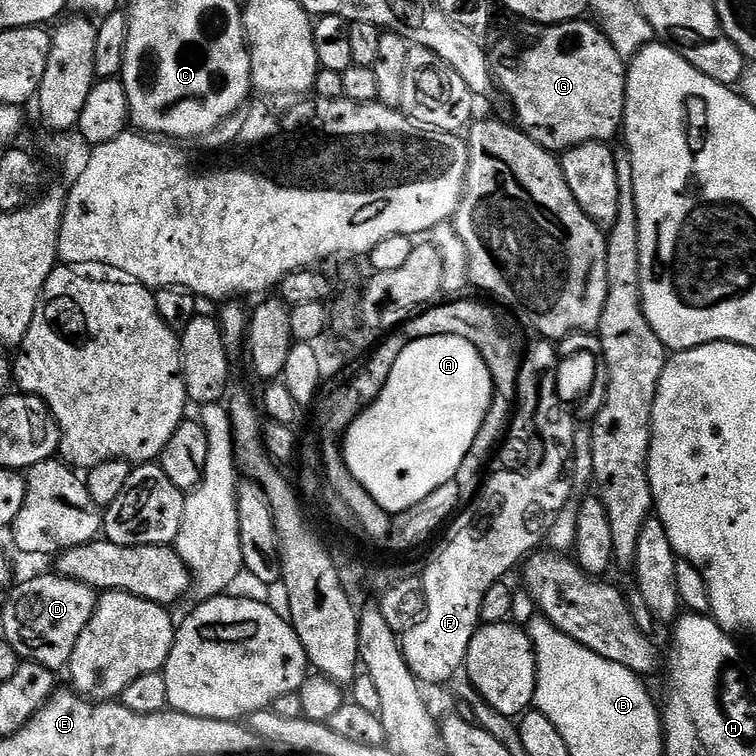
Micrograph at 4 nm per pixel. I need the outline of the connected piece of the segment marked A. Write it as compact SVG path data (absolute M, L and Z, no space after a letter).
M455 331L443 335L422 337L411 340L395 362L384 393L384 401L379 405L380 412L376 420L372 420L372 428L368 428L368 444L380 444L380 448L372 448L372 456L368 460L376 460L376 464L392 464L392 472L380 472L384 480L388 480L388 488L396 488L392 480L400 476L400 472L408 472L408 476L416 476L420 472L420 484L428 480L428 484L444 484L448 480L448 472L456 469L465 456L464 449L472 448L479 434L481 416L484 410L492 407L494 387L491 370L482 354L467 335L455 336Z

